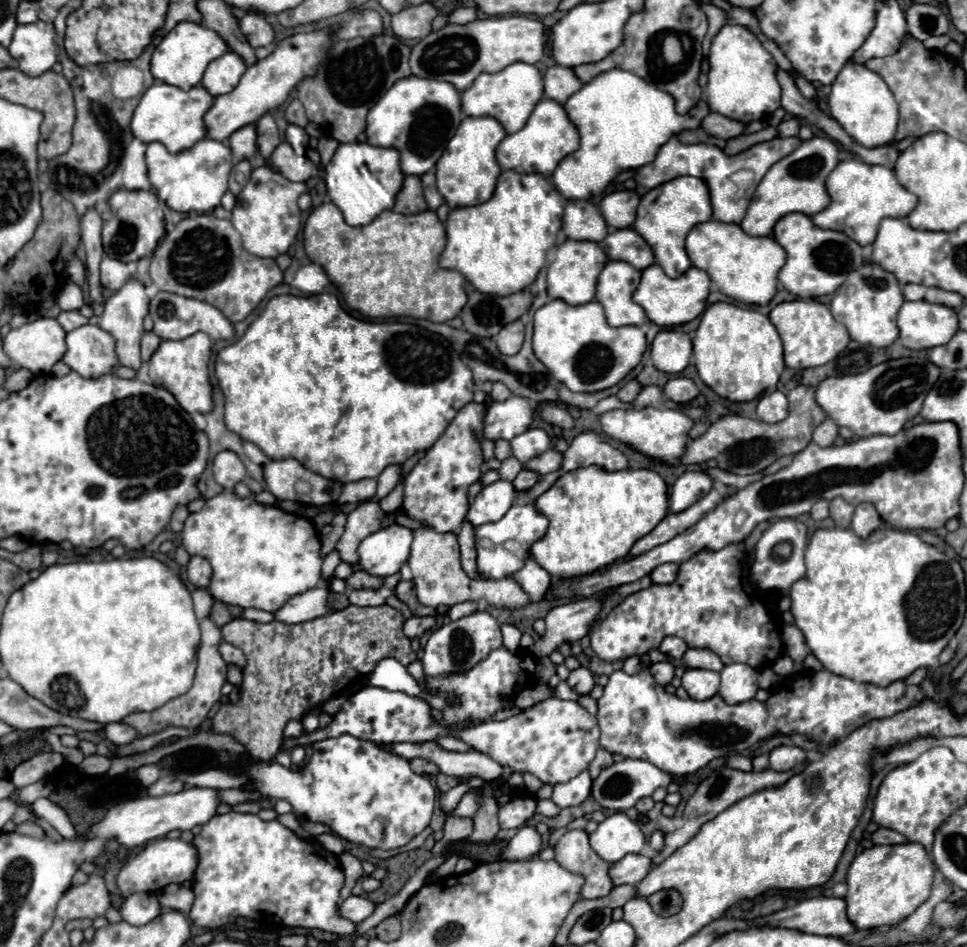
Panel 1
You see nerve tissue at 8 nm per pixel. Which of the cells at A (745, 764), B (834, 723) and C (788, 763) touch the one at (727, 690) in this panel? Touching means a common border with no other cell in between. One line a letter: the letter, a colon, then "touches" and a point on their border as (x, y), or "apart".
A: apart
B: touches (734, 704)
C: apart

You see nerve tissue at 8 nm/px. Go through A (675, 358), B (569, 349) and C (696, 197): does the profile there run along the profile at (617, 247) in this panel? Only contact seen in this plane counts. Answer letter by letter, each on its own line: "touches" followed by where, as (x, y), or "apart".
A: apart
B: apart
C: touches (646, 241)

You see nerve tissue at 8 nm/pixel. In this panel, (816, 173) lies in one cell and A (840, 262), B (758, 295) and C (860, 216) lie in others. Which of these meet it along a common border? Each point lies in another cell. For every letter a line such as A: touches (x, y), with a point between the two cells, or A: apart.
A: touches (787, 213)
B: touches (751, 235)
C: touches (826, 190)

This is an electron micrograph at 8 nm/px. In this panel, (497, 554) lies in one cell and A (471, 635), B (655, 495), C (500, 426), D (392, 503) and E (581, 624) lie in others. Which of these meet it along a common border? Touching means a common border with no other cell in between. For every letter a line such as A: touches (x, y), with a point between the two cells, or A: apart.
A: apart
B: touches (545, 529)
C: apart
D: apart
E: apart

